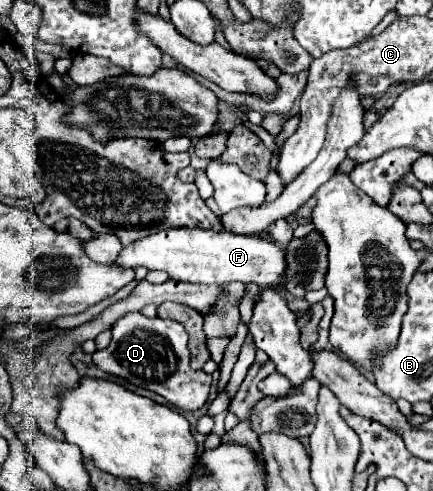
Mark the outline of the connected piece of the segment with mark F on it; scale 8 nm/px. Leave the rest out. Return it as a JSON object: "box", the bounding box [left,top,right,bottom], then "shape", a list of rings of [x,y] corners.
{"box":[116,229,286,287],"shape":[[[162,229],[132,245],[126,245],[116,259],[124,267],[148,267],[166,271],[170,279],[186,283],[216,283],[226,285],[232,281],[256,283],[258,287],[286,285],[286,249],[258,237],[234,235],[230,231],[202,231],[202,229]]]}

